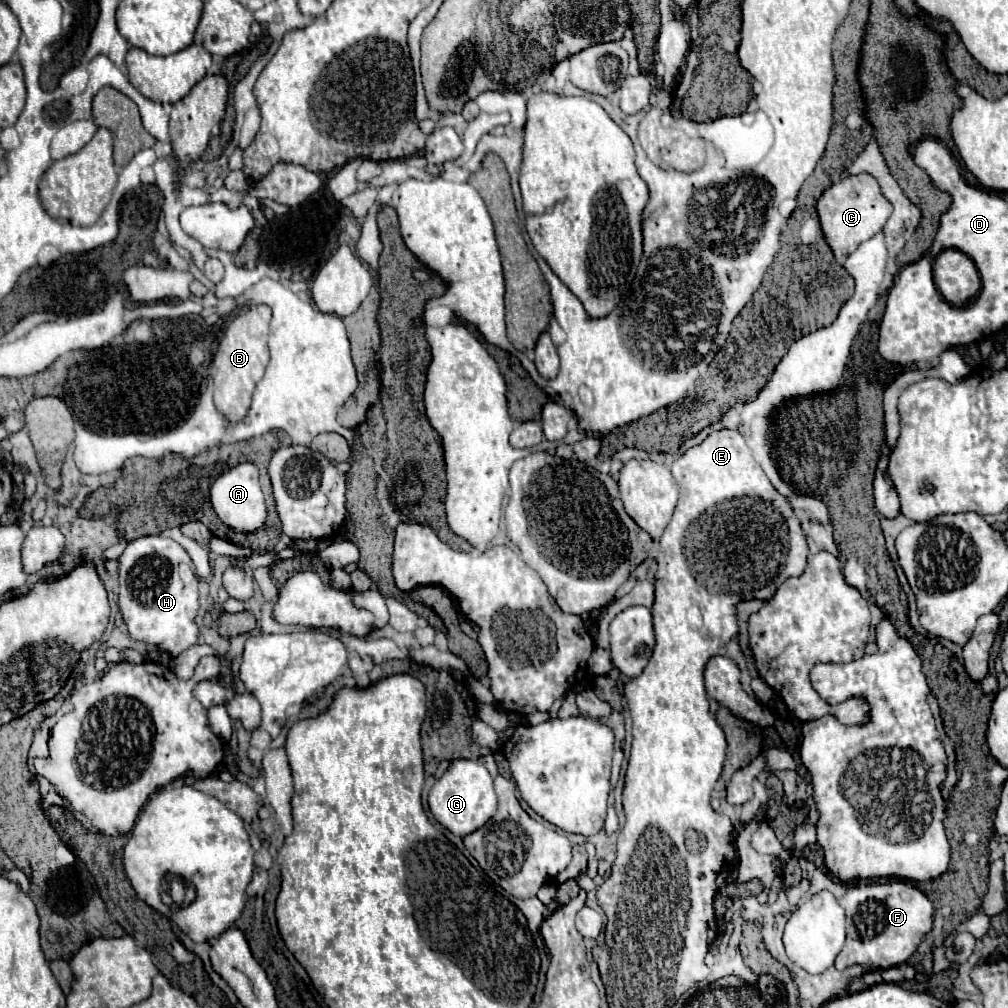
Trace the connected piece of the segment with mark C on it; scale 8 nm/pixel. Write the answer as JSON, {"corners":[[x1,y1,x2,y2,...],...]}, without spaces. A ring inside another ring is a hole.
{"corners":[[858,174,858,176,844,178,838,184,832,184,818,198,816,210,820,216,824,238,832,248,834,256,840,260,842,256,852,254,862,242,870,240,874,234,878,234,884,228,888,216,892,214,892,204,884,200,880,186,876,184,876,180,872,180,872,176]]}

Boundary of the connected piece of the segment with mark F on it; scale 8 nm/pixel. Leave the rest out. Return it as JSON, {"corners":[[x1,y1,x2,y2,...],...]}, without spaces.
{"corners":[[894,880,890,884,850,886,838,900,848,916,846,946,836,958,836,968,864,964,870,968,892,968,904,964,918,948,922,938,932,930,934,906,910,882]]}

